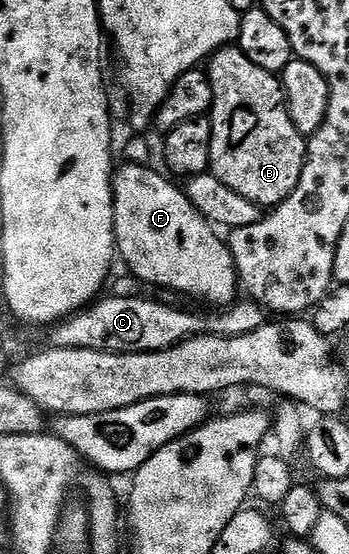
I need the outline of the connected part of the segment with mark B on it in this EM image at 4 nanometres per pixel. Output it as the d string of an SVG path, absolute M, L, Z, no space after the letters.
M234 44L224 46L210 55L208 75L214 97L213 109L208 114L212 124L210 170L217 178L224 180L232 192L240 192L240 196L252 200L258 206L278 206L298 186L306 163L307 143L296 124L292 124L281 81L275 75L264 72L264 68L256 68L256 64L252 64L252 60L248 60L248 56L244 56L244 52Z

